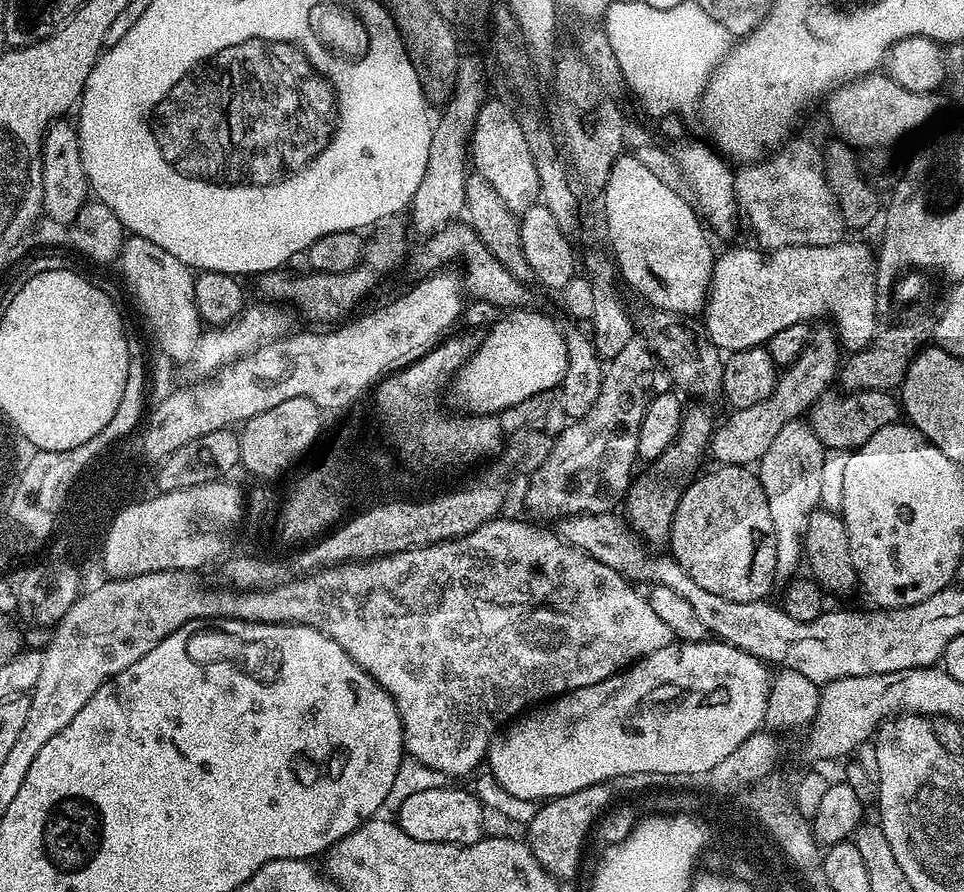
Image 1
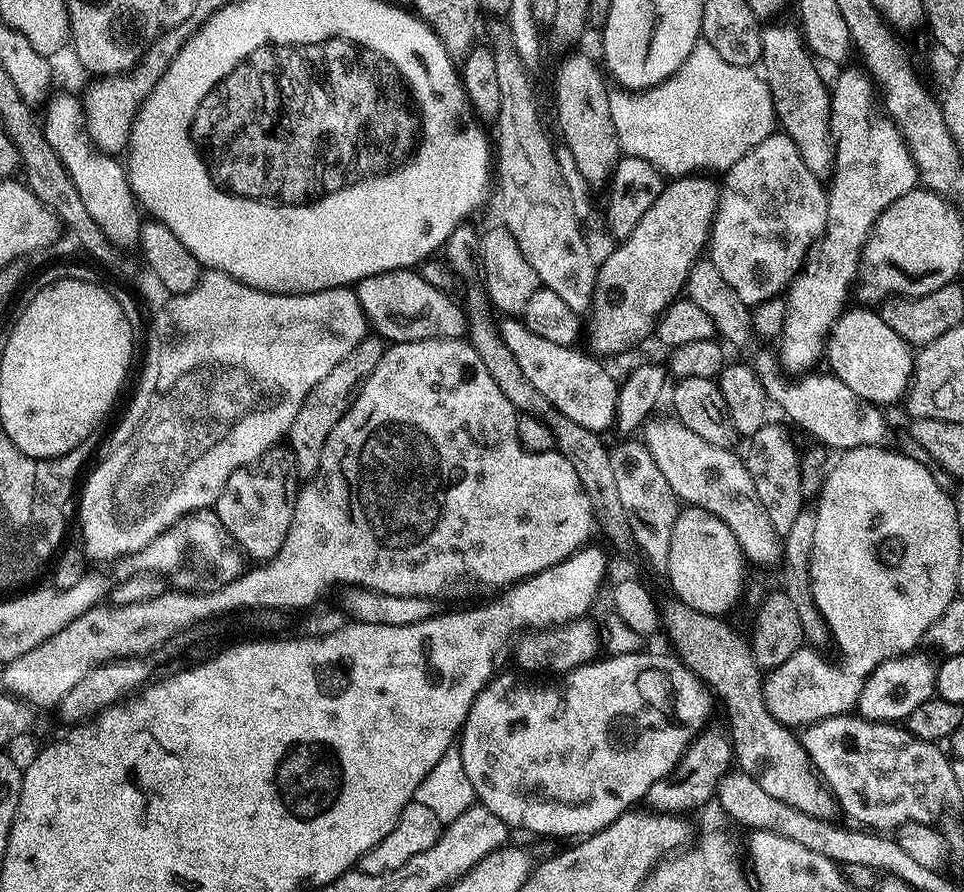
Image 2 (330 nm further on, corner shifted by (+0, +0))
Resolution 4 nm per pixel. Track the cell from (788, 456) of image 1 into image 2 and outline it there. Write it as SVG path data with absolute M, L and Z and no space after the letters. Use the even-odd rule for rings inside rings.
M848 66L848 67L845 67L845 68L844 68L844 69L843 69L843 71L841 71L841 73L840 73L840 75L839 75L839 76L837 76L837 77L836 77L836 83L835 83L835 84L833 84L833 85L831 85L831 88L830 88L830 95L831 95L831 98L832 98L832 134L833 134L833 137L835 137L835 139L836 139L836 141L835 141L835 146L836 146L836 167L835 167L835 169L834 169L834 173L833 173L833 176L832 176L832 179L831 179L831 182L830 182L830 187L829 187L829 188L828 188L828 189L827 189L827 193L828 193L828 221L827 221L827 222L826 222L826 226L825 226L825 227L824 227L824 235L823 235L823 236L821 236L821 237L820 237L820 239L819 239L819 241L818 241L818 243L817 243L817 244L816 244L816 245L815 245L815 248L814 248L814 251L813 251L813 252L812 252L812 253L811 253L811 256L810 256L810 257L809 257L809 258L808 258L808 260L807 260L807 262L806 262L806 263L805 263L805 265L804 265L804 267L803 267L803 269L802 269L802 271L801 271L801 272L800 272L800 273L799 273L799 275L797 275L797 277L796 277L796 279L795 279L795 280L793 280L793 281L792 281L792 283L791 283L791 284L789 284L789 285L788 285L788 287L787 287L787 289L786 289L786 326L785 326L785 327L784 327L784 329L783 329L783 330L782 330L782 334L781 334L781 335L780 335L780 337L778 337L778 345L779 345L779 344L780 344L780 360L781 360L781 361L780 361L780 360L779 360L779 363L780 363L780 364L781 364L781 365L782 365L782 368L783 368L783 364L782 364L782 363L784 363L784 368L785 368L785 369L784 369L784 368L783 368L783 371L784 371L784 372L785 372L785 373L788 373L788 372L802 372L802 373L801 373L801 374L804 374L804 373L807 373L807 372L808 372L808 371L809 371L809 370L812 370L812 369L808 369L808 370L807 370L807 368L812 368L812 367L814 367L814 366L815 366L815 364L816 364L816 363L818 363L818 362L819 362L819 360L820 360L820 359L822 359L822 358L823 358L823 360L824 360L824 359L825 359L825 356L826 356L826 345L827 345L827 344L828 344L828 343L829 343L829 340L830 340L830 337L831 337L831 334L832 334L832 327L833 327L833 326L834 326L834 325L835 325L835 324L836 324L836 321L837 321L837 320L839 320L839 319L840 319L840 317L841 317L841 316L843 316L843 315L844 315L844 313L845 313L845 311L846 311L846 305L844 305L844 303L846 303L846 302L847 302L847 300L848 300L848 296L849 296L849 300L850 300L850 293L851 293L851 292L852 292L852 291L853 291L853 288L854 288L854 281L855 281L855 280L856 280L856 279L857 279L857 276L858 276L858 269L859 269L859 267L860 267L860 251L861 251L861 249L863 249L863 248L864 248L864 243L865 243L865 241L866 241L866 240L867 240L867 238L868 238L868 235L869 235L869 233L871 233L871 232L872 232L872 227L873 227L873 225L875 225L875 224L876 224L876 220L877 220L877 219L878 219L878 218L879 218L879 216L881 216L881 215L882 215L882 213L883 213L883 212L884 212L884 211L885 211L885 210L887 210L887 209L888 209L888 208L889 208L889 207L890 207L890 205L891 205L891 204L892 204L892 203L893 203L893 202L894 202L894 201L895 201L895 200L897 200L897 199L898 199L898 198L902 198L902 194L906 194L906 193L907 193L907 192L911 192L911 191L912 191L912 189L913 189L913 188L915 188L915 187L917 187L917 184L918 184L918 179L917 179L917 170L916 170L916 166L915 166L915 164L914 164L914 163L913 163L913 161L912 161L912 158L911 158L911 154L910 154L910 153L909 153L909 152L908 152L908 150L907 150L907 146L906 146L906 145L905 145L905 144L904 144L904 140L903 140L903 138L902 138L902 137L901 137L901 136L900 136L900 132L899 132L899 130L898 130L898 129L897 129L897 128L896 128L896 127L895 127L895 125L894 125L894 124L893 124L893 123L892 123L892 121L891 121L891 120L890 120L890 119L889 119L889 118L888 118L888 116L886 116L886 115L885 115L885 113L884 113L884 112L883 112L883 111L880 111L880 110L878 110L878 104L877 104L877 101L876 101L876 104L875 104L875 102L874 102L874 101L872 101L872 94L873 94L873 96L874 96L874 84L873 84L873 82L872 82L872 80L871 80L871 79L869 79L869 77L868 77L868 76L867 76L867 75L865 75L865 73L864 73L864 72L863 72L863 71L861 71L861 69L860 69L860 68L859 68L859 67L857 67L857 68L858 68L858 69L856 69L856 68L852 68L852 67L853 67L853 66Z

